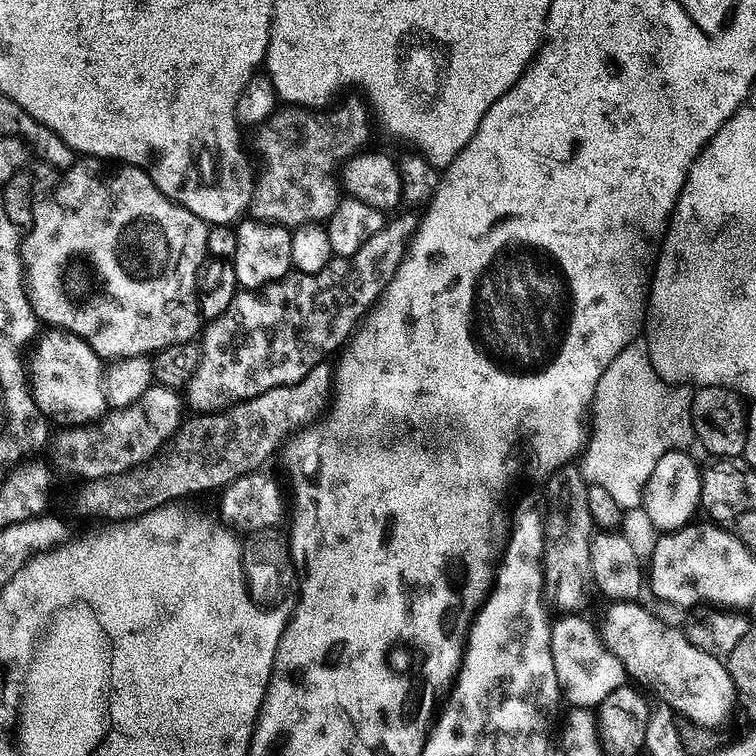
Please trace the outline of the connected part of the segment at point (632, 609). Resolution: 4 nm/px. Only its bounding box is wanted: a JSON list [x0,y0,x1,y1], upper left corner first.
[598,602,738,728]

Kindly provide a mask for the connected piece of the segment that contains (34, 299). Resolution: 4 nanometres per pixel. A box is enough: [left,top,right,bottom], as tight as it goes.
[22,158,209,362]

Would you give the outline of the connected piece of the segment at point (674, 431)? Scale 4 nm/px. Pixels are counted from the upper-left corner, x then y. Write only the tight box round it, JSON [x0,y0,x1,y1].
[578,338,693,510]

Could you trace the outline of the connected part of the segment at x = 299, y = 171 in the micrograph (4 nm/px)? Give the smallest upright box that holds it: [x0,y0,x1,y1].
[251,95,373,226]

